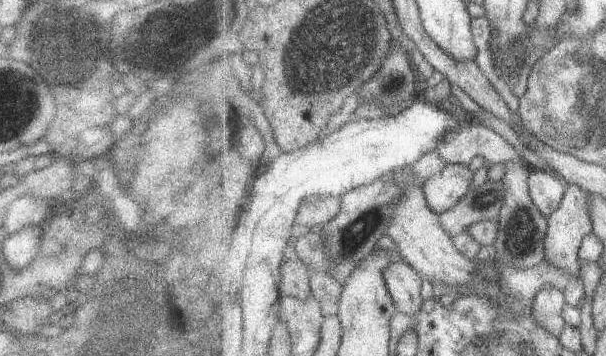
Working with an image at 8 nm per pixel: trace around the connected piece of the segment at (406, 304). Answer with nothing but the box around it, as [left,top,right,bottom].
[386,260,424,315]

